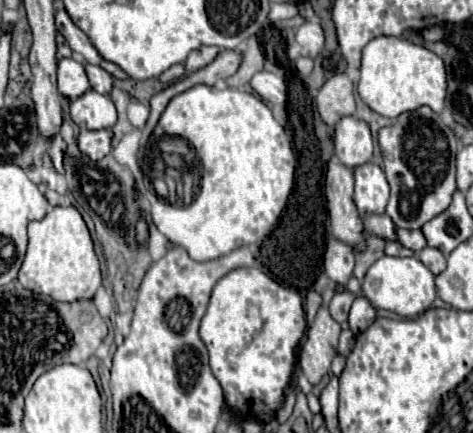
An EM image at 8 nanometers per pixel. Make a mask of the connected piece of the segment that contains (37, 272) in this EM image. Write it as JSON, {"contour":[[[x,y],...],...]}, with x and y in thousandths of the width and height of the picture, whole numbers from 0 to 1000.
{"contour":[[[156,476],[106,480],[93,508],[63,513],[59,522],[59,582],[38,628],[38,651],[80,679],[106,679],[123,697],[195,693],[216,656],[211,610],[199,587],[195,550]]]}

